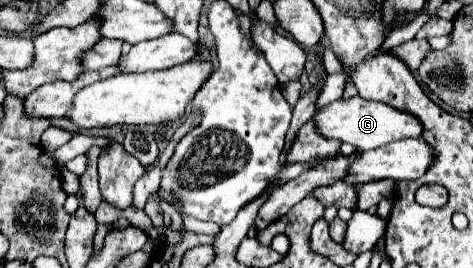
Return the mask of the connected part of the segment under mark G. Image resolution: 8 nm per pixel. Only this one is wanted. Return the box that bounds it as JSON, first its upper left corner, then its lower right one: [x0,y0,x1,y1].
[313,95,423,151]

